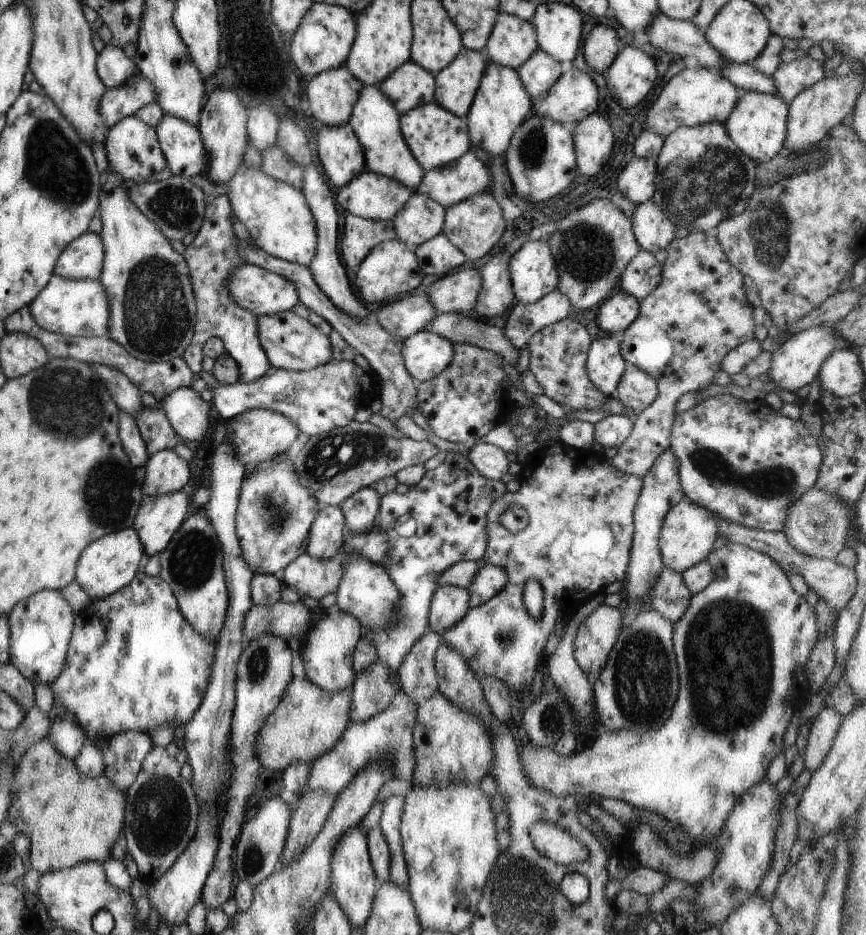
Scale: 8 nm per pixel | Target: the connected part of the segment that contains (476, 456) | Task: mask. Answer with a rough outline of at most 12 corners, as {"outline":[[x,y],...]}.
{"outline":[[487,443],[472,445],[469,462],[485,478],[499,481],[506,452]]}

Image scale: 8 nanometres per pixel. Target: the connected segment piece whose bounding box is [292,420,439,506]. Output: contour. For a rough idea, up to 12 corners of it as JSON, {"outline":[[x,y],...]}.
{"outline":[[349,421],[292,459],[323,506],[423,465],[427,440]]}

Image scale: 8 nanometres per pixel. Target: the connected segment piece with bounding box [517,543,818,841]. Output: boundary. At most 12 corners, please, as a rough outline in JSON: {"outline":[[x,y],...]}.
{"outline":[[712,550],[672,624],[678,695],[529,784],[718,835],[809,693],[816,616],[767,555]]}

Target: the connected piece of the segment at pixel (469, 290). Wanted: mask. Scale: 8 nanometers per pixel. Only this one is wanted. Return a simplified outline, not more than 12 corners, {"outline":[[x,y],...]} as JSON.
{"outline":[[475,269],[436,278],[426,294],[437,313],[473,316]]}

